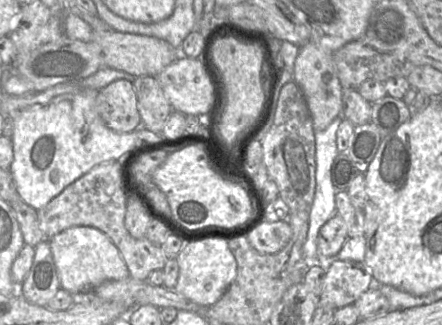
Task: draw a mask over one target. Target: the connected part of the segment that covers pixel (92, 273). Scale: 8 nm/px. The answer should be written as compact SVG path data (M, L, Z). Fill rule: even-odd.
M73 226L53 236L50 247L56 265L60 288L70 294L93 291L108 280L124 280L130 277L120 251L101 230L91 226Z

